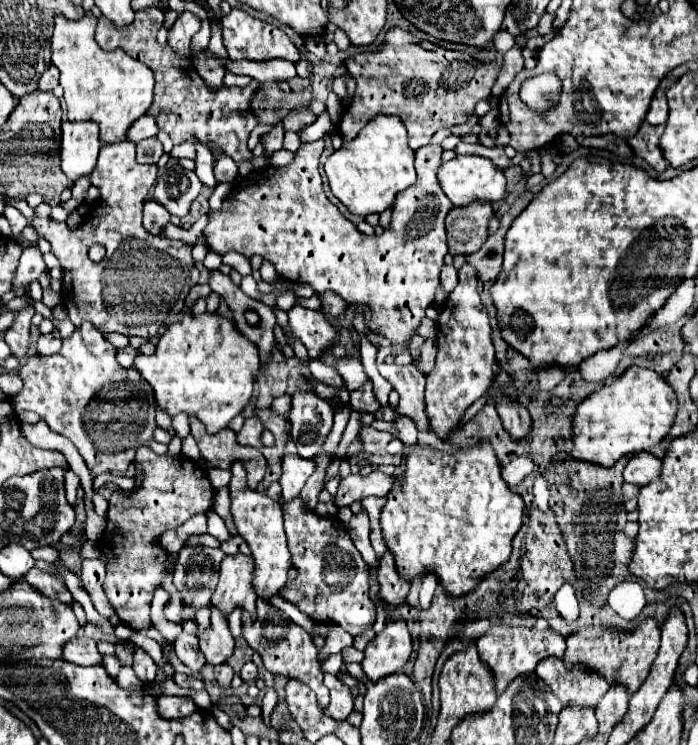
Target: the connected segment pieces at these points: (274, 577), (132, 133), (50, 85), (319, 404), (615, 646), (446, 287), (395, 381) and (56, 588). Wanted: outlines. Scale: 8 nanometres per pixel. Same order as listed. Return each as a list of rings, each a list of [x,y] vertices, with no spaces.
[[[233,462],[231,466],[231,514],[237,526],[237,532],[245,538],[245,542],[251,548],[251,556],[255,560],[255,572],[253,572],[253,586],[257,596],[269,600],[273,594],[279,592],[279,588],[287,582],[289,570],[291,570],[291,552],[287,548],[287,538],[281,528],[281,504],[271,500],[265,492],[251,490],[245,482],[245,468],[241,462]]]
[[[141,116],[141,118],[135,120],[135,122],[131,124],[131,128],[127,130],[127,138],[137,144],[137,142],[145,140],[147,136],[155,136],[157,132],[159,132],[159,128],[157,128],[155,120],[153,120],[151,116]]]
[[[49,66],[39,80],[39,90],[53,90],[59,84],[59,72],[55,66]]]
[[[295,390],[291,396],[291,440],[303,458],[321,452],[323,442],[333,426],[333,402],[317,396],[313,390]]]
[[[653,616],[645,618],[635,630],[621,630],[617,626],[585,626],[567,638],[565,664],[567,668],[573,668],[575,664],[585,662],[587,668],[597,668],[607,682],[621,682],[629,688],[629,692],[635,692],[647,676],[649,666],[657,656],[657,648],[659,622]]]
[[[443,266],[443,270],[440,272],[440,287],[444,292],[450,294],[453,288],[457,286],[459,282],[458,272],[453,266]]]
[[[381,364],[379,374],[391,382],[391,386],[399,392],[397,414],[405,414],[415,420],[419,430],[429,428],[429,418],[425,416],[425,374],[419,372],[415,364]]]
[[[31,568],[31,570],[23,576],[23,580],[25,580],[29,586],[37,588],[39,592],[47,594],[51,600],[61,600],[61,602],[67,602],[67,604],[73,602],[71,592],[67,590],[67,586],[65,586],[61,580],[57,580],[53,574],[49,574],[49,572],[43,572],[43,570],[39,570],[39,568]]]

